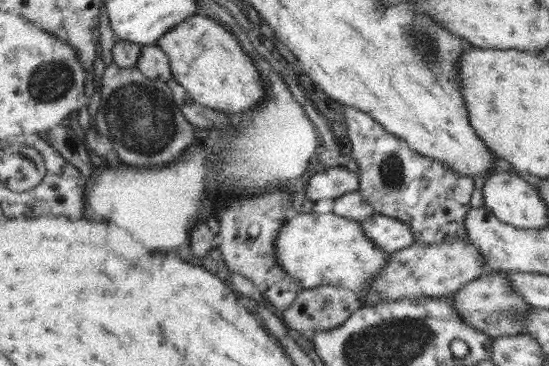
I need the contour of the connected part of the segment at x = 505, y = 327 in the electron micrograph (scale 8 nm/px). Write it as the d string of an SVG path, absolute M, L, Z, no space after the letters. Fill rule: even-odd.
M491 270L480 277L464 284L457 292L450 295L453 298L455 310L462 321L472 328L482 331L492 339L503 336L524 334L525 319L532 305L526 303L521 295L515 292L510 280L501 270ZM492 319L492 323L488 321Z

